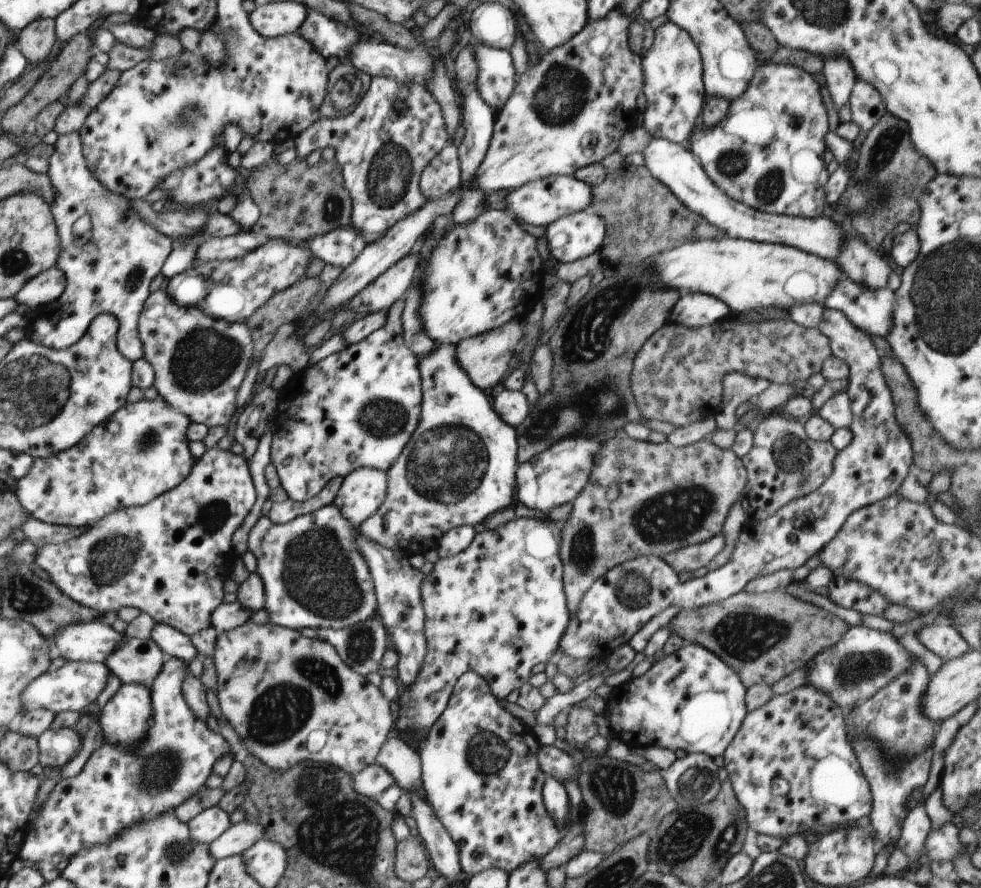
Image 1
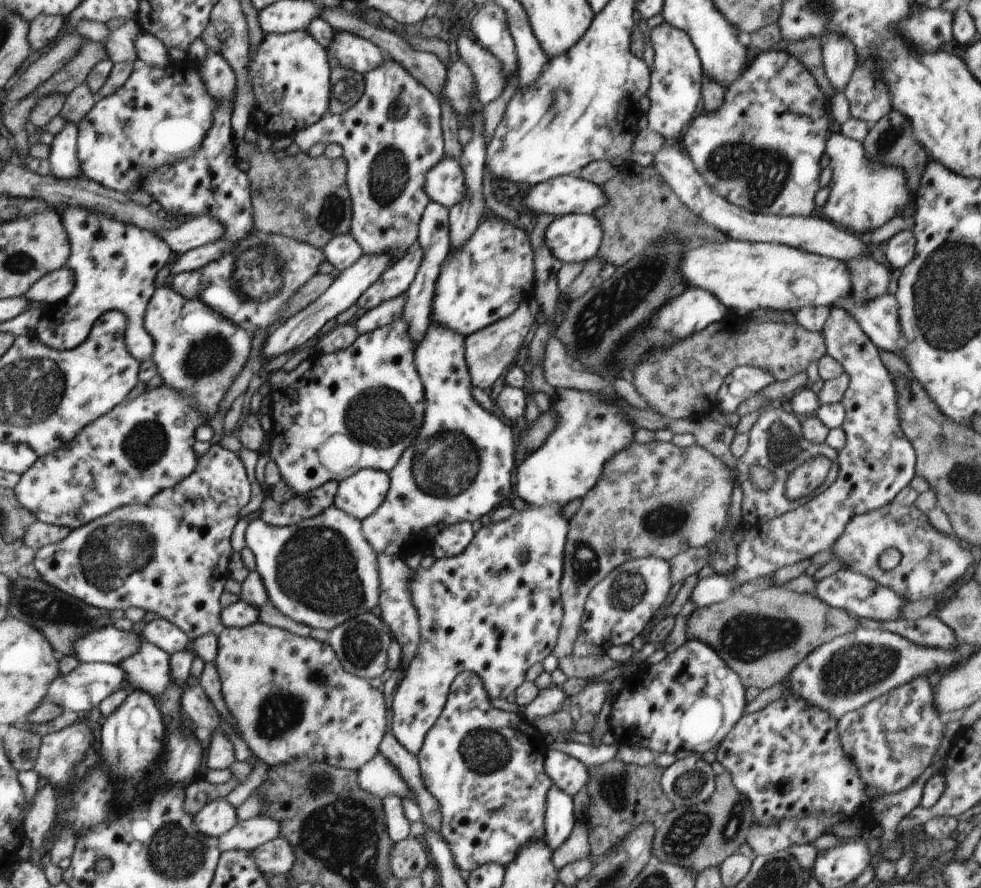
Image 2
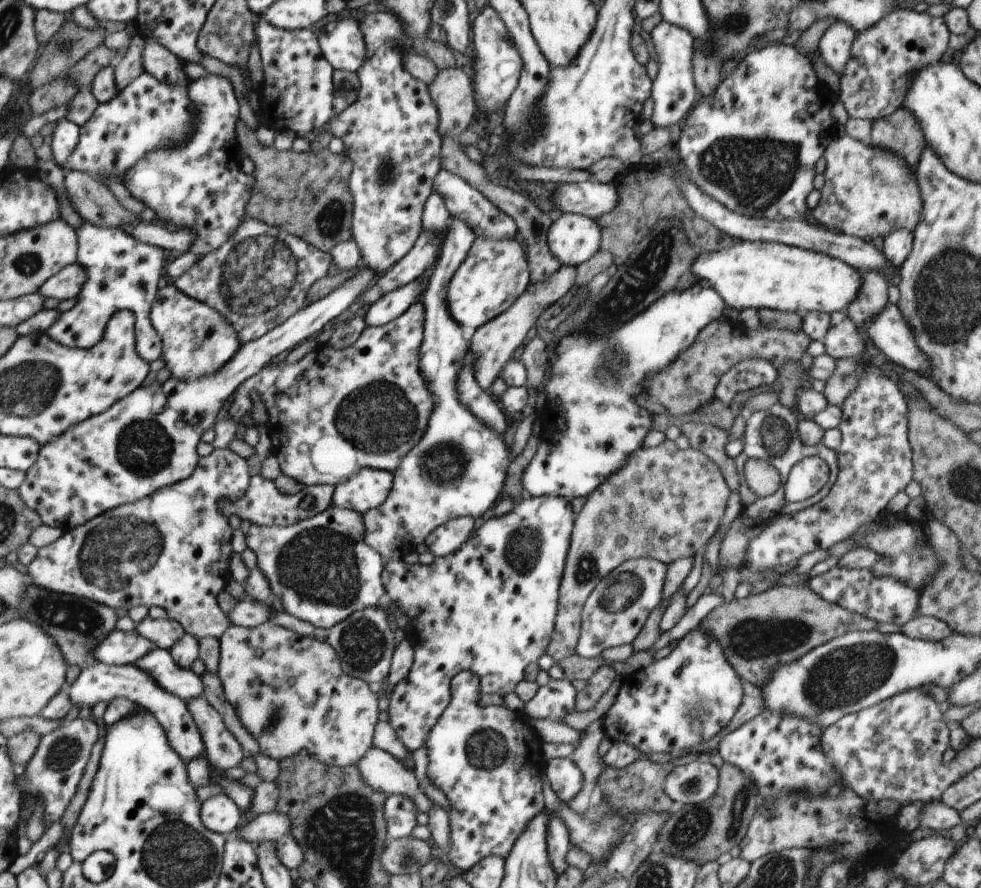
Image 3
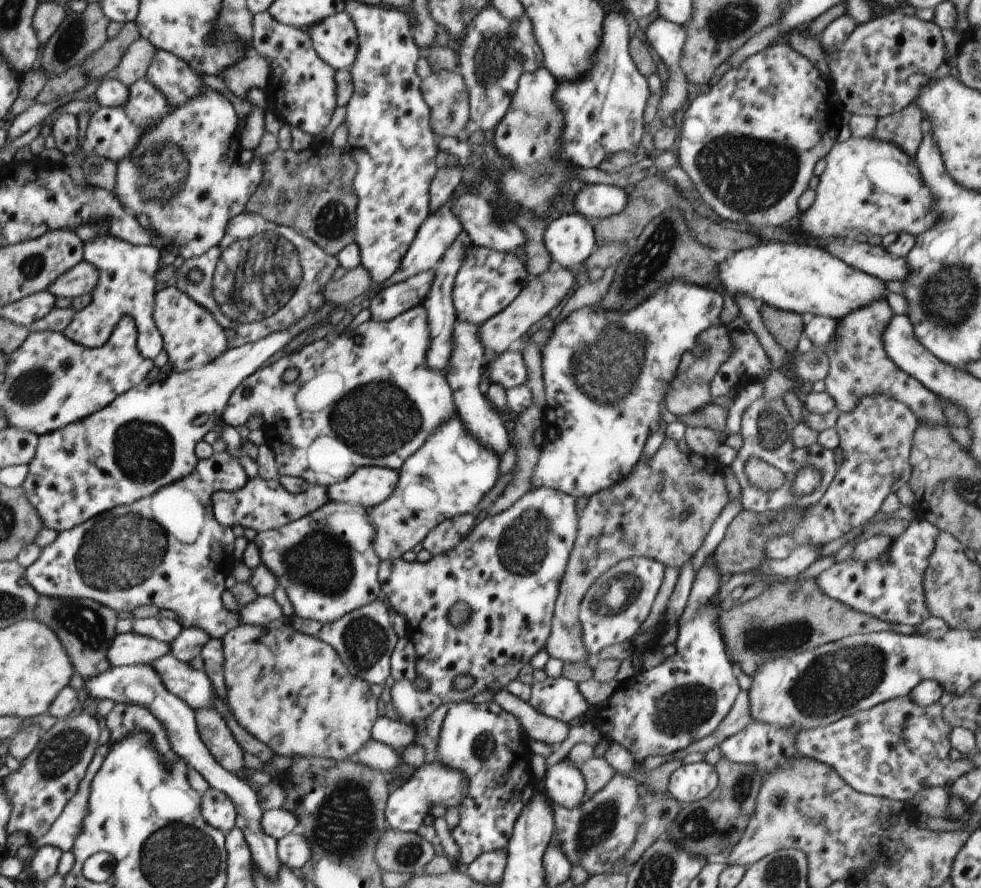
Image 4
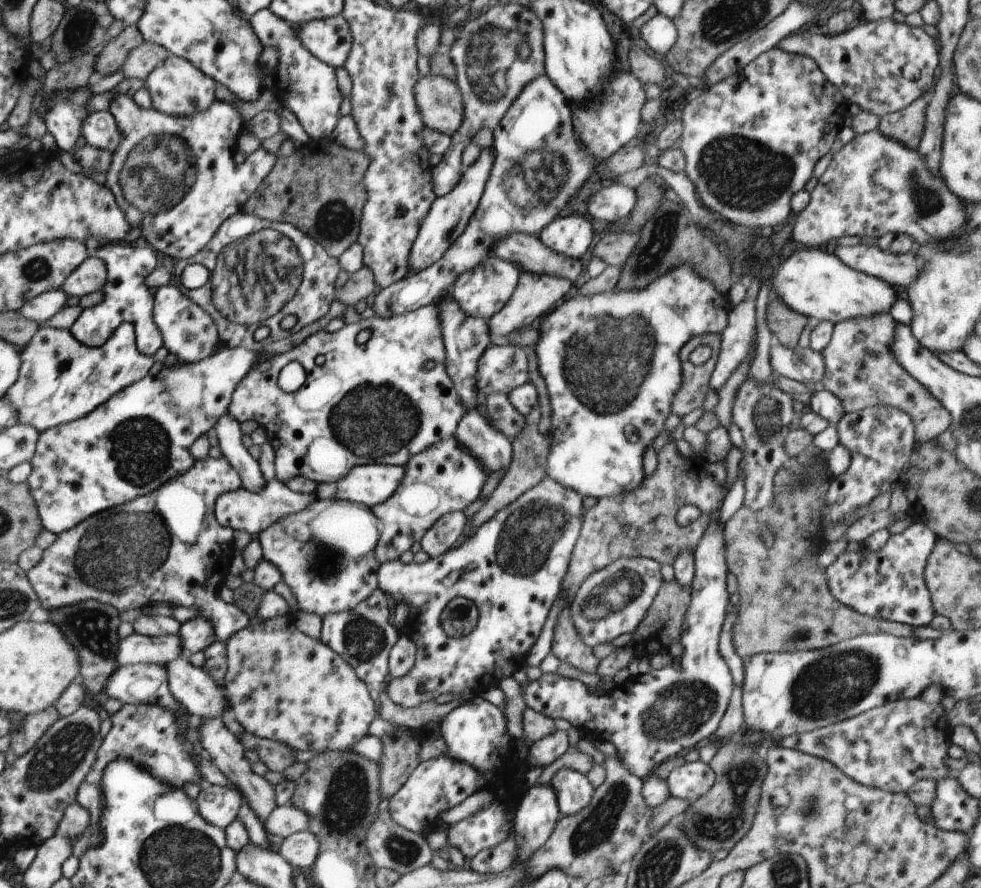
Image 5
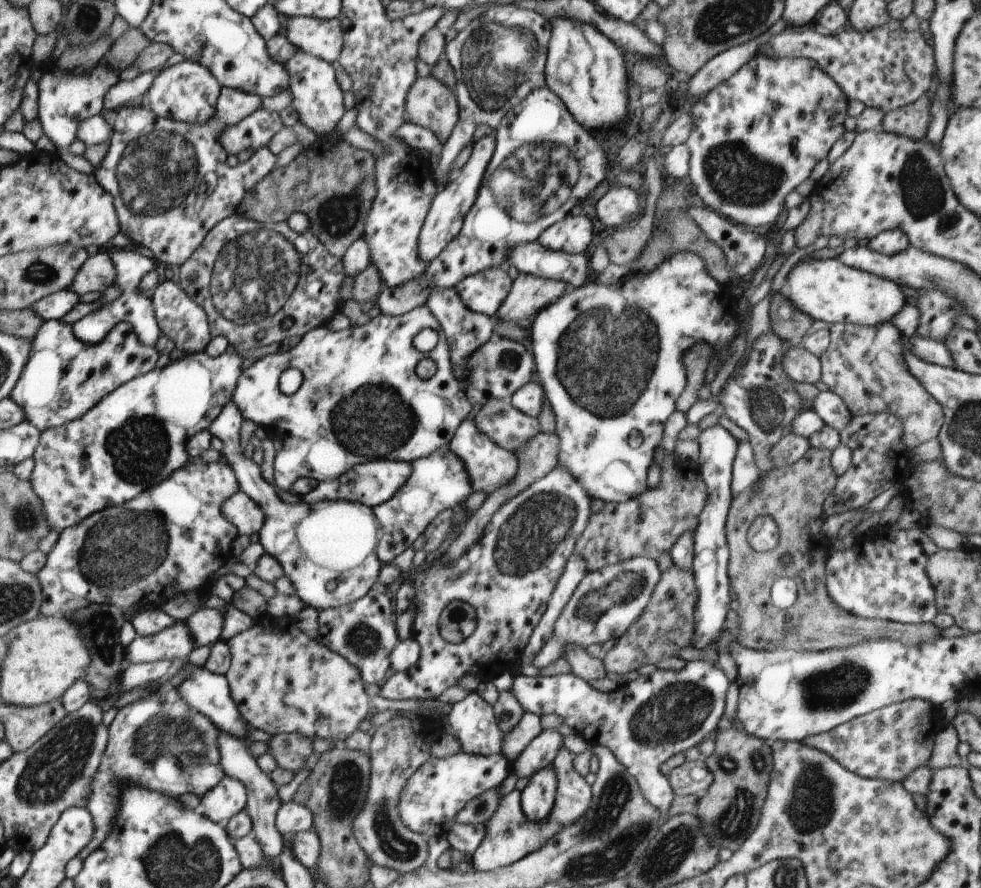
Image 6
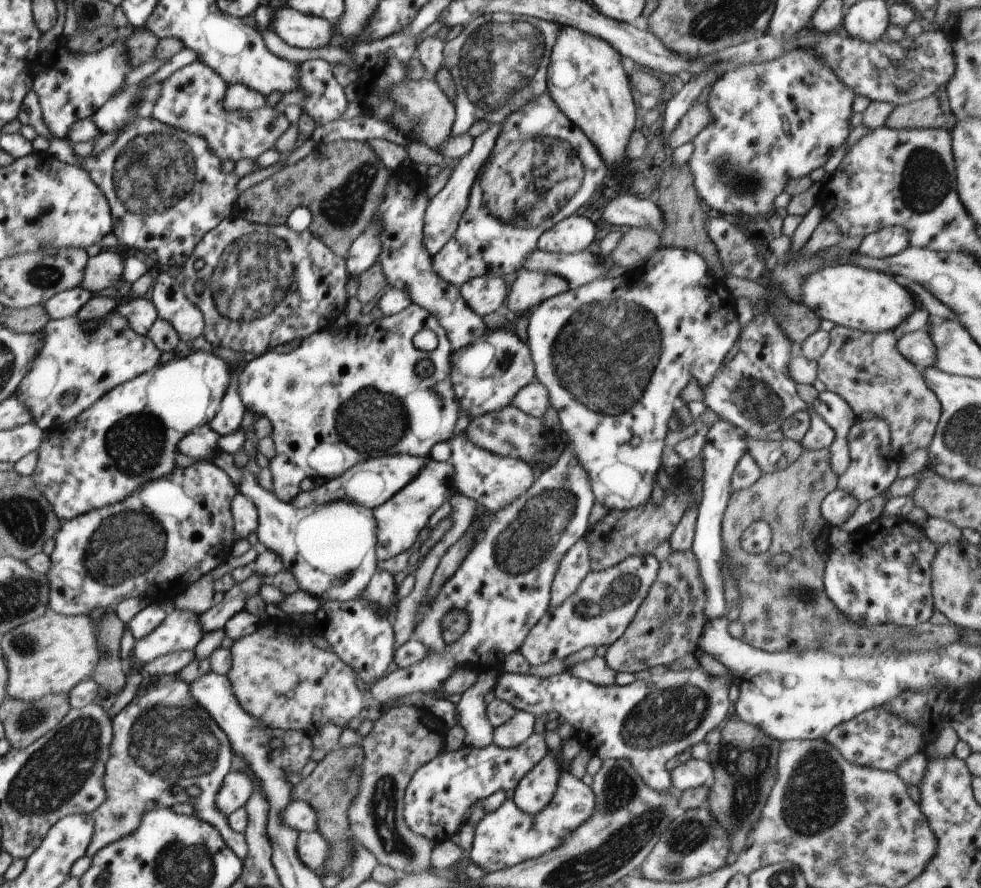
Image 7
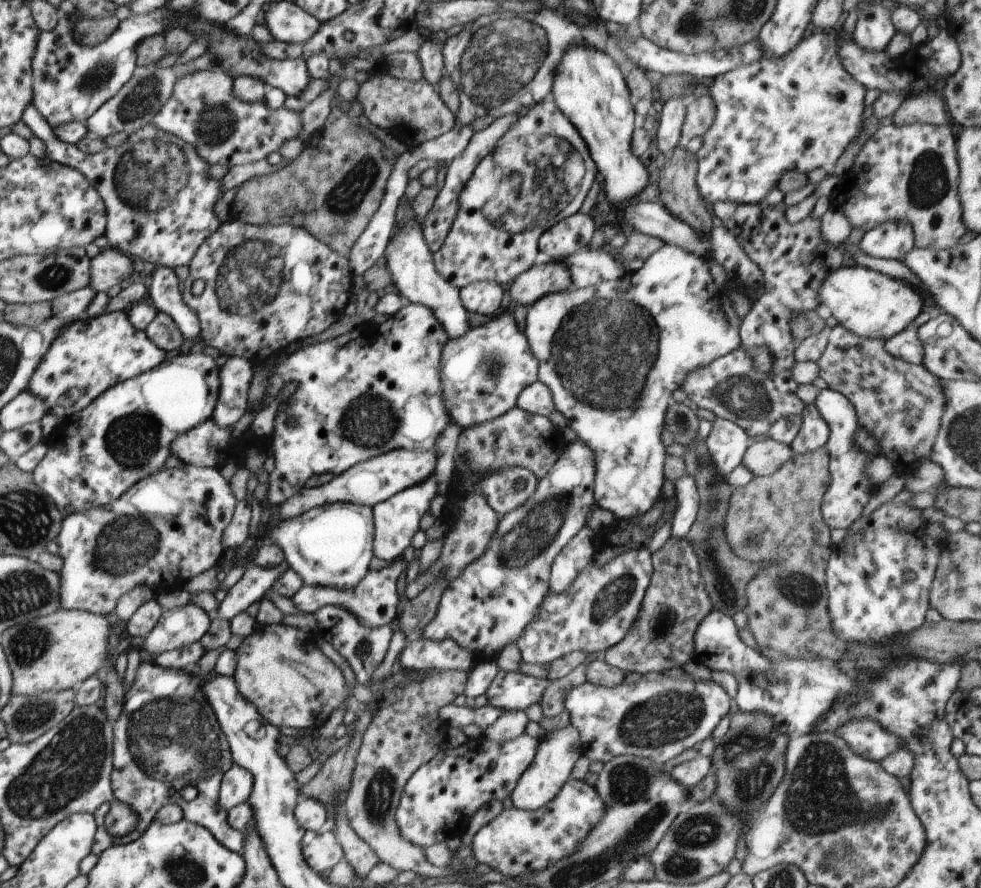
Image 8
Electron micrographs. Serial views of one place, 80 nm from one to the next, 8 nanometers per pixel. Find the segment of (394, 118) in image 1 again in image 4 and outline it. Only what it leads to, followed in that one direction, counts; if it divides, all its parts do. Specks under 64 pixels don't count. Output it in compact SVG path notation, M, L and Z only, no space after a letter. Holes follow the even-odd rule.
M346 1L345 12L352 18L356 31L358 32L358 52L356 52L356 60L352 64L349 72L352 74L352 82L354 82L354 94L350 98L350 102L346 106L346 118L342 124L346 124L348 128L348 141L347 148L350 148L350 154L352 160L356 162L358 172L354 176L352 182L352 188L354 188L354 194L358 196L358 202L356 202L356 223L355 223L355 243L358 244L361 254L361 265L368 270L371 277L373 286L377 286L380 282L386 282L390 276L394 276L394 272L398 270L402 258L406 255L408 248L412 245L414 238L418 232L418 228L429 217L428 210L430 210L430 188L436 172L438 172L438 166L436 166L436 155L439 152L439 148L436 143L436 135L432 131L432 124L430 124L430 106L426 103L424 96L422 96L422 90L420 90L420 84L422 80L416 74L416 62L421 56L421 51L416 45L412 32L412 18L409 17L406 12L397 10L396 8L387 7L383 5L369 6L364 2L359 1Z

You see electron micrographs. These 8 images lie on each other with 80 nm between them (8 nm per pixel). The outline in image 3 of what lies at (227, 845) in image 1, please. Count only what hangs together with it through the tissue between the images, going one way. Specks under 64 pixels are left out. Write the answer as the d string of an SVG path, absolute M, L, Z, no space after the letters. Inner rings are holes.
M278 809L269 814L260 814L252 822L240 824L237 829L242 840L255 844L257 849L260 842L275 842L282 836L289 835L292 818L292 815Z

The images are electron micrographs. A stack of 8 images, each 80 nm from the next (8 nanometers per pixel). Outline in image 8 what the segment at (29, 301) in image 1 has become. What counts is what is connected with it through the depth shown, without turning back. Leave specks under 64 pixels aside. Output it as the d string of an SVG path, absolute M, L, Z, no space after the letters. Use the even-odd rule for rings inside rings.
M104 248L93 259L90 268L90 287L96 292L107 292L109 288L120 285L124 280L132 279L133 262L131 258L117 249Z

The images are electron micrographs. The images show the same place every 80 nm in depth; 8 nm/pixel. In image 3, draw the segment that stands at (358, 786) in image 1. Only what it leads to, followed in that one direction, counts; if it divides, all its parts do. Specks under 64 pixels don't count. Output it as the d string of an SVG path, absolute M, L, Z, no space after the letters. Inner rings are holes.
M372 747L357 764L362 780L380 790L384 796L402 794L408 796L420 813L432 810L432 800L428 798L418 784L415 772L400 764L386 750Z

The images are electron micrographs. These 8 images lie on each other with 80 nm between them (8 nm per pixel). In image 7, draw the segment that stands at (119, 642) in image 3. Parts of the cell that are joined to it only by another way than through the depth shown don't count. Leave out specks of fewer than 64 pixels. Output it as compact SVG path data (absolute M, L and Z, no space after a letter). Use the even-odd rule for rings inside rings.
M167 609L164 622L145 638L136 640L131 658L139 666L174 652L194 650L203 638L198 615Z

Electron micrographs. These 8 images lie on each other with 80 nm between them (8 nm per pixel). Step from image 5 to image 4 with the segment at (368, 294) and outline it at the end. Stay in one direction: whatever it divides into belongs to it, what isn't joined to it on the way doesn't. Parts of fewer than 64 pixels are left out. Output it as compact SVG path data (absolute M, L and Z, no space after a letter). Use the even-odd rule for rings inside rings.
M359 265L357 268L348 270L342 278L330 280L322 288L322 296L325 301L348 305L357 296L362 296L364 292L372 294L372 291L370 274L364 266Z

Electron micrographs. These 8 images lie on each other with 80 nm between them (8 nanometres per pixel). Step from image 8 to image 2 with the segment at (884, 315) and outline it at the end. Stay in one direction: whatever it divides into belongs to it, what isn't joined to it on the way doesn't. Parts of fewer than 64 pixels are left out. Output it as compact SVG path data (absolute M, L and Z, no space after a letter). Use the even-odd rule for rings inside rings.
M728 239L723 243L710 243L692 250L684 250L678 268L687 287L704 288L710 294L714 294L726 306L729 317L737 319L743 319L748 312L758 309L788 311L794 315L802 308L826 306L833 310L836 309L834 304L846 298L852 291L852 278L844 261L780 243L756 243L735 239Z

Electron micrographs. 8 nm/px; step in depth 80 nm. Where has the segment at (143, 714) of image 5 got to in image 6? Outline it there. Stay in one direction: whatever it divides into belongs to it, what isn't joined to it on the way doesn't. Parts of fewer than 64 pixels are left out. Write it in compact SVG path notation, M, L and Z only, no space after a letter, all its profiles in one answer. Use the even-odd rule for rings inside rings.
M169 685L120 708L108 728L105 755L101 759L100 769L94 774L93 786L90 786L92 792L88 798L88 810L93 816L93 838L78 857L86 859L94 850L101 849L106 838L109 838L112 822L118 816L120 788L124 784L136 784L178 799L185 793L199 798L212 790L225 778L216 742L218 730L203 713L192 710L182 700L176 687Z

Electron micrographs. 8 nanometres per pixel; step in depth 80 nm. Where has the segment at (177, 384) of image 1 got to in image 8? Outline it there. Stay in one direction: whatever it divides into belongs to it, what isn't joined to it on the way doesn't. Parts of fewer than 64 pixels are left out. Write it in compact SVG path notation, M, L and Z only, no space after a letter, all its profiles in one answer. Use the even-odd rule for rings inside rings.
M157 267L156 272L152 274L149 292L151 302L157 311L174 320L184 338L200 337L200 320L196 312L186 306L182 283L172 268Z

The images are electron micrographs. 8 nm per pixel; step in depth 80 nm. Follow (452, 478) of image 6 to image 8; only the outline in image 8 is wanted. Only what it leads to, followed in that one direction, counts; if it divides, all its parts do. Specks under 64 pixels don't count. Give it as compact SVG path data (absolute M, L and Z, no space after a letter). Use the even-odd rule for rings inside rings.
M434 472L424 482L410 486L410 488L391 496L388 500L373 506L374 557L386 560L386 562L402 557L406 548L411 546L414 534L420 530L420 521L423 516L428 513L428 510L431 510L432 500L439 495L437 489L438 483Z

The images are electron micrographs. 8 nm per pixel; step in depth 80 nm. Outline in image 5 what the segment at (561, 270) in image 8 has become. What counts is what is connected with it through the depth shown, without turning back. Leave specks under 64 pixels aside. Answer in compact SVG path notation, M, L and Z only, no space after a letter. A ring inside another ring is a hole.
M522 270L519 274L518 284L510 300L494 316L486 319L489 324L489 334L508 336L511 332L518 331L522 326L532 324L536 318L542 318L552 310L556 302L562 302L568 294L572 283L560 277L541 275Z

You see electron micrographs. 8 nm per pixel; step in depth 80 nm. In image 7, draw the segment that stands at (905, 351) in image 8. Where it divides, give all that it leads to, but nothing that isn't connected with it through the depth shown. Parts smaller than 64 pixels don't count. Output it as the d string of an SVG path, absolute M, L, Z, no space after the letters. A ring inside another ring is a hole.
M926 329L899 334L896 344L898 344L900 354L918 369L933 367L934 360L936 360L936 344L932 342Z

